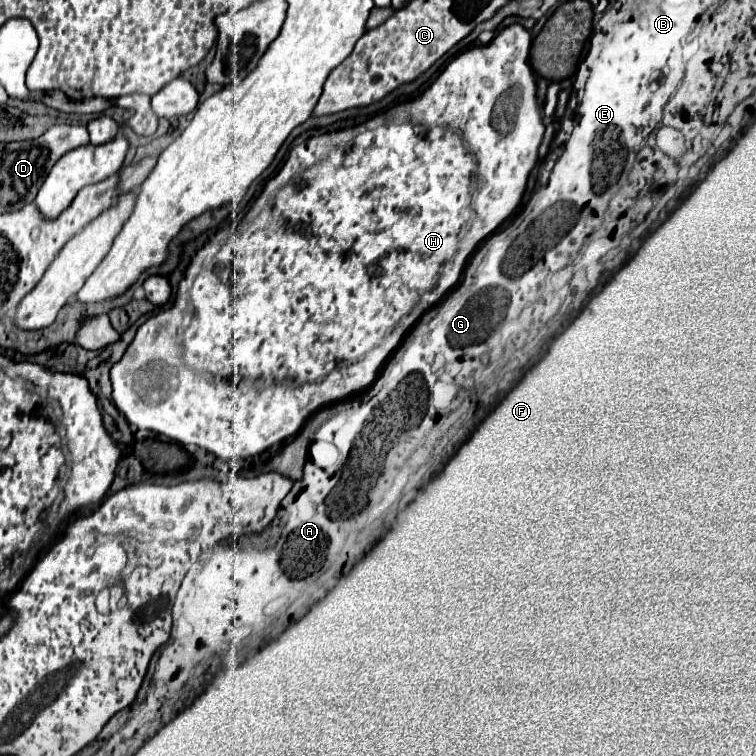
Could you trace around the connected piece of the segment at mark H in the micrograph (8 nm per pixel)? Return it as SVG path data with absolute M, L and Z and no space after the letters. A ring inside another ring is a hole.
M512 23L504 27L488 45L476 45L458 55L456 59L452 59L448 67L438 75L438 79L419 97L410 101L400 101L384 112L371 116L362 124L330 131L328 132L330 135L324 133L318 137L311 137L306 143L293 146L280 173L272 181L268 181L264 191L252 201L250 207L254 213L248 219L242 219L242 223L234 229L228 243L230 224L225 223L220 230L211 235L209 241L193 256L184 279L178 285L172 305L148 317L138 327L136 337L132 339L132 355L128 355L126 349L124 357L112 365L110 369L112 399L116 407L126 415L126 419L140 429L170 437L178 445L198 445L224 461L246 459L259 455L268 447L298 434L304 421L314 411L321 409L322 405L345 400L350 393L368 388L375 381L374 376L378 375L384 359L400 343L404 333L414 325L414 321L420 319L424 311L428 311L434 303L438 303L448 293L448 289L452 289L460 281L468 258L482 239L486 239L492 231L496 231L516 211L516 207L522 201L530 171L534 169L538 159L538 147L546 131L536 105L536 83L534 83L536 79L530 67L530 45L532 45L530 33L520 23Z

